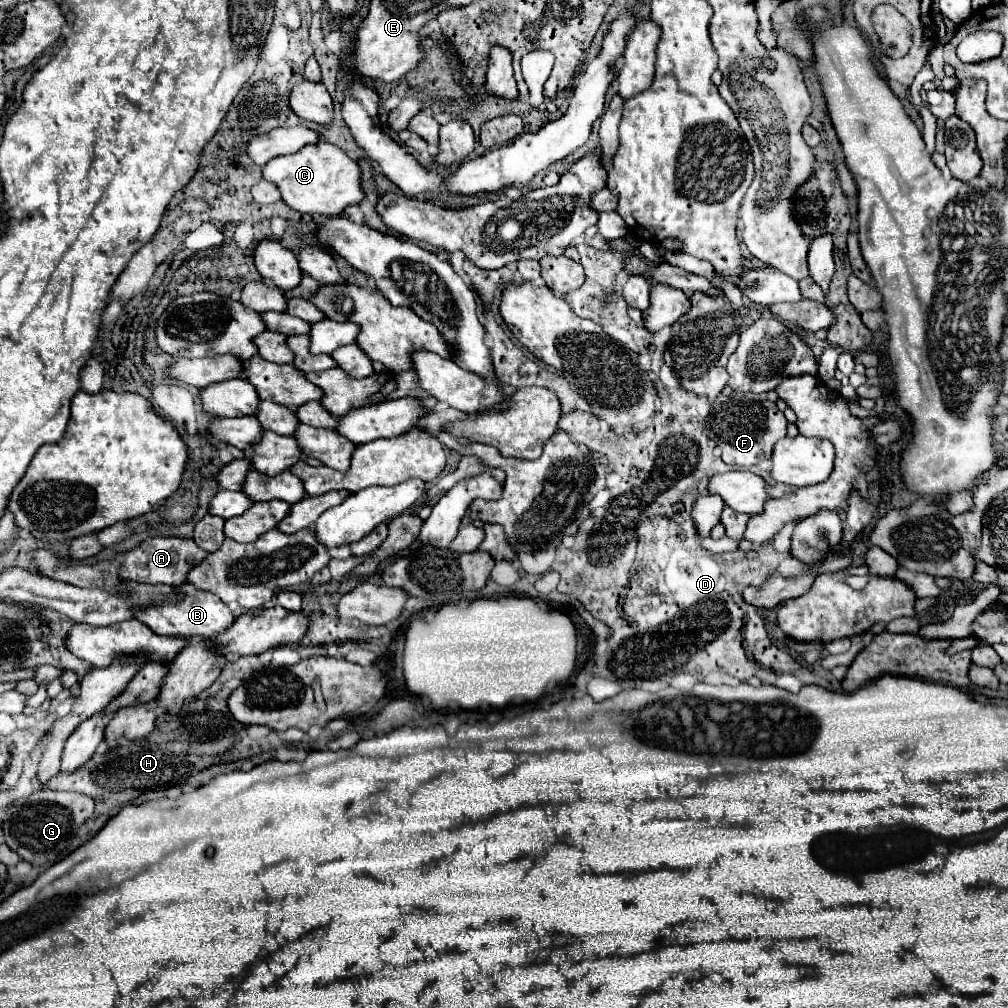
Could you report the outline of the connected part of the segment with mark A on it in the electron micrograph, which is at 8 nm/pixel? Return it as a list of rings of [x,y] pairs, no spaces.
[[[149,538],[141,546],[123,554],[123,566],[119,576],[131,582],[143,584],[171,584],[181,586],[187,580],[187,572],[199,564],[209,552],[203,552],[191,538]]]

